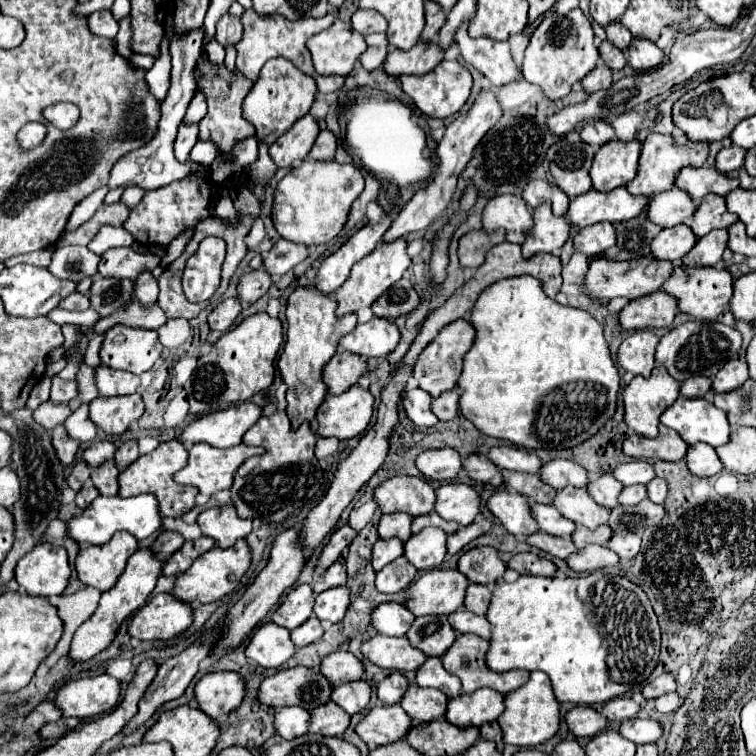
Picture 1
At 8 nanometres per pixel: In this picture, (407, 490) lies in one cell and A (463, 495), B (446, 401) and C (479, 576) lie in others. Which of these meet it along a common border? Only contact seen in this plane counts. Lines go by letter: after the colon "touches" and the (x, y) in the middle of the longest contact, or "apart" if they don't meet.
A: touches (436, 499)
B: apart
C: apart

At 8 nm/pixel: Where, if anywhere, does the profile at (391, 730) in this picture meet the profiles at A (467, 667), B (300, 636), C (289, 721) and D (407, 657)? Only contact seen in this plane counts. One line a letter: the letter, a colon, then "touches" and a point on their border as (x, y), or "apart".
A: apart
B: apart
C: apart
D: apart

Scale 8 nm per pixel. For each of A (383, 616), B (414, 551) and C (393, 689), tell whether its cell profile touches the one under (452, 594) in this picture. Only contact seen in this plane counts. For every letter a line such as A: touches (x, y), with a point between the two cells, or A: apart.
A: touches (409, 610)
B: touches (429, 569)
C: apart

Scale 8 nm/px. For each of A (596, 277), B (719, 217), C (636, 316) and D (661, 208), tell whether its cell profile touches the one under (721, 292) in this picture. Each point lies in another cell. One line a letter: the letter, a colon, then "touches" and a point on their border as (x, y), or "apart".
A: touches (669, 276)
B: apart
C: touches (674, 296)
D: apart

